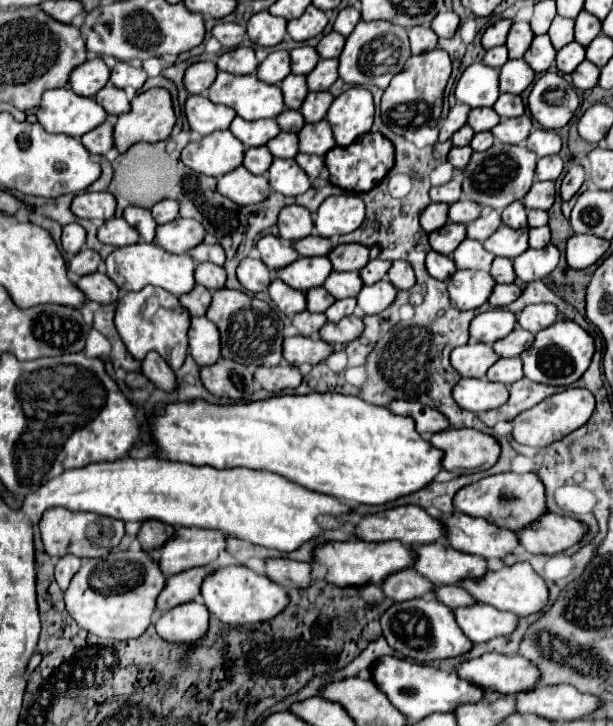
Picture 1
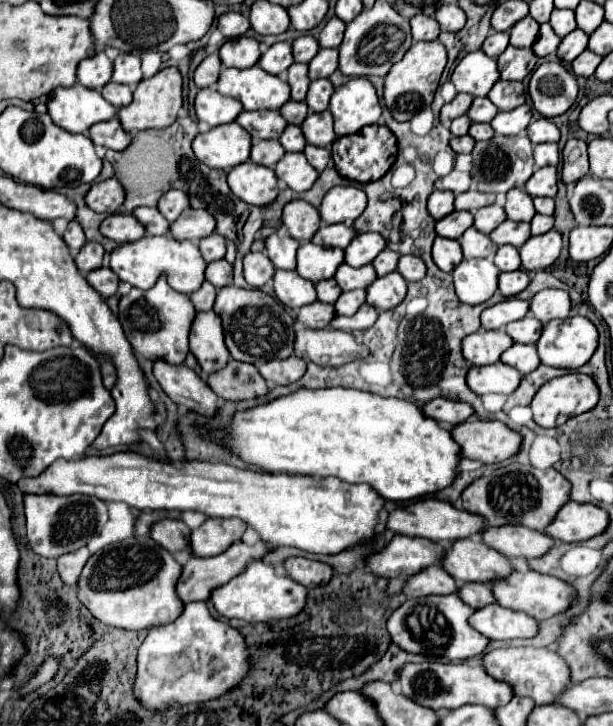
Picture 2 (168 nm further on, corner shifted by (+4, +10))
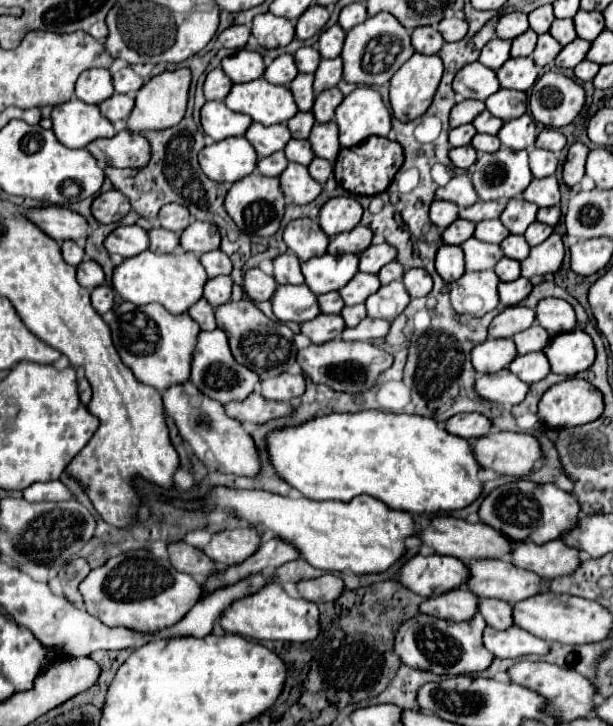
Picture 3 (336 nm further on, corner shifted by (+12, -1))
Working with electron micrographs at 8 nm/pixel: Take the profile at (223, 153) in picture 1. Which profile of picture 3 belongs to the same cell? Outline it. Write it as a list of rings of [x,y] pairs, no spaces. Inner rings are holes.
[[[246,137],[222,139],[204,147],[198,163],[208,179],[234,183],[256,169],[256,151]]]

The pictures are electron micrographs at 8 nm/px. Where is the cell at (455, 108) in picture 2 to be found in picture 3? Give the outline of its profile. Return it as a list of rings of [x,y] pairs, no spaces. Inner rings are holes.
[[[468,99],[468,101],[456,103],[452,107],[452,111],[450,111],[450,127],[460,127],[464,123],[470,123],[484,109],[486,109],[484,101],[476,101],[476,99]]]

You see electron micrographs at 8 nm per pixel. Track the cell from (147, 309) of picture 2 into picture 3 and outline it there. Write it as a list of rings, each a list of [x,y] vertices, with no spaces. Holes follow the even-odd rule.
[[[124,301],[114,309],[110,329],[120,359],[132,369],[138,381],[142,381],[144,385],[152,385],[158,391],[164,391],[174,383],[188,381],[192,347],[200,333],[198,323],[192,321],[188,313],[172,315],[160,303],[134,305]]]

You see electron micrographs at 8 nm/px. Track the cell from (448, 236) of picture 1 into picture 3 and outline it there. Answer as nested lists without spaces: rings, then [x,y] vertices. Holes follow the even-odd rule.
[[[456,219],[448,229],[444,229],[442,233],[442,241],[448,245],[462,245],[466,239],[470,239],[474,233],[474,223],[472,221],[464,221],[464,219]]]

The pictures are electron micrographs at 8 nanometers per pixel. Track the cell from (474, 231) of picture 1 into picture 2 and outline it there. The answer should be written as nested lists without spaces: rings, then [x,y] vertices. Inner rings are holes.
[[[497,194],[496,201],[492,206],[484,206],[474,214],[474,226],[484,234],[490,234],[494,228],[498,228],[506,220],[505,202],[506,195]]]

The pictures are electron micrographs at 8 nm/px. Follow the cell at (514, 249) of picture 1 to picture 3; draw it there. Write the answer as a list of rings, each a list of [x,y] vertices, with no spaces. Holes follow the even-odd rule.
[[[508,235],[500,243],[500,247],[502,247],[502,251],[504,251],[506,257],[516,259],[516,261],[522,261],[528,255],[528,251],[530,251],[530,245],[526,243],[526,239],[522,235]]]

